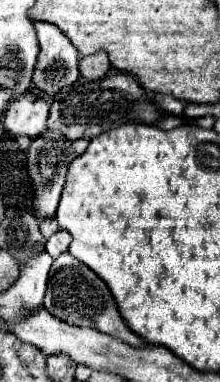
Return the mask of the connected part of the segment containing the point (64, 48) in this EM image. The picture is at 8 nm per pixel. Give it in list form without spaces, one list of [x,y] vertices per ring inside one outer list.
[[[35,22],[35,30],[41,52],[33,74],[33,86],[43,98],[51,100],[61,88],[77,82],[79,52],[55,24]]]

